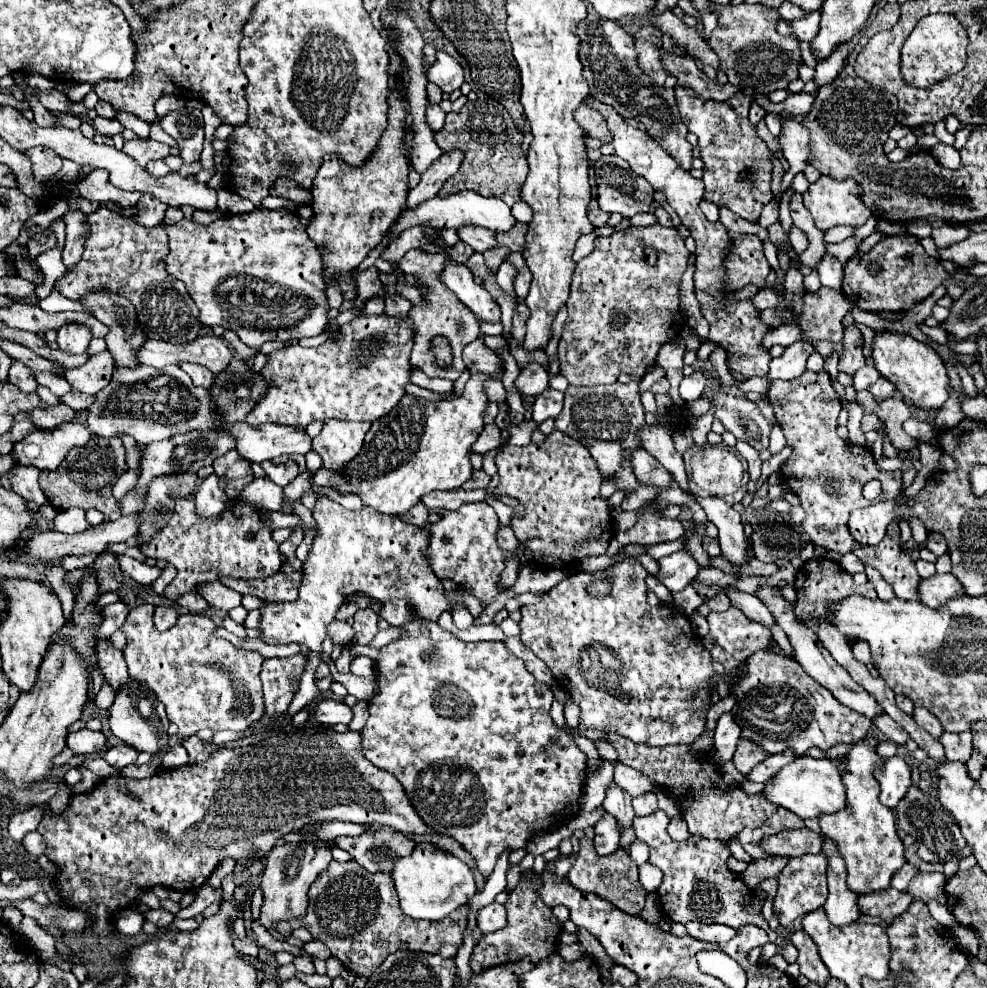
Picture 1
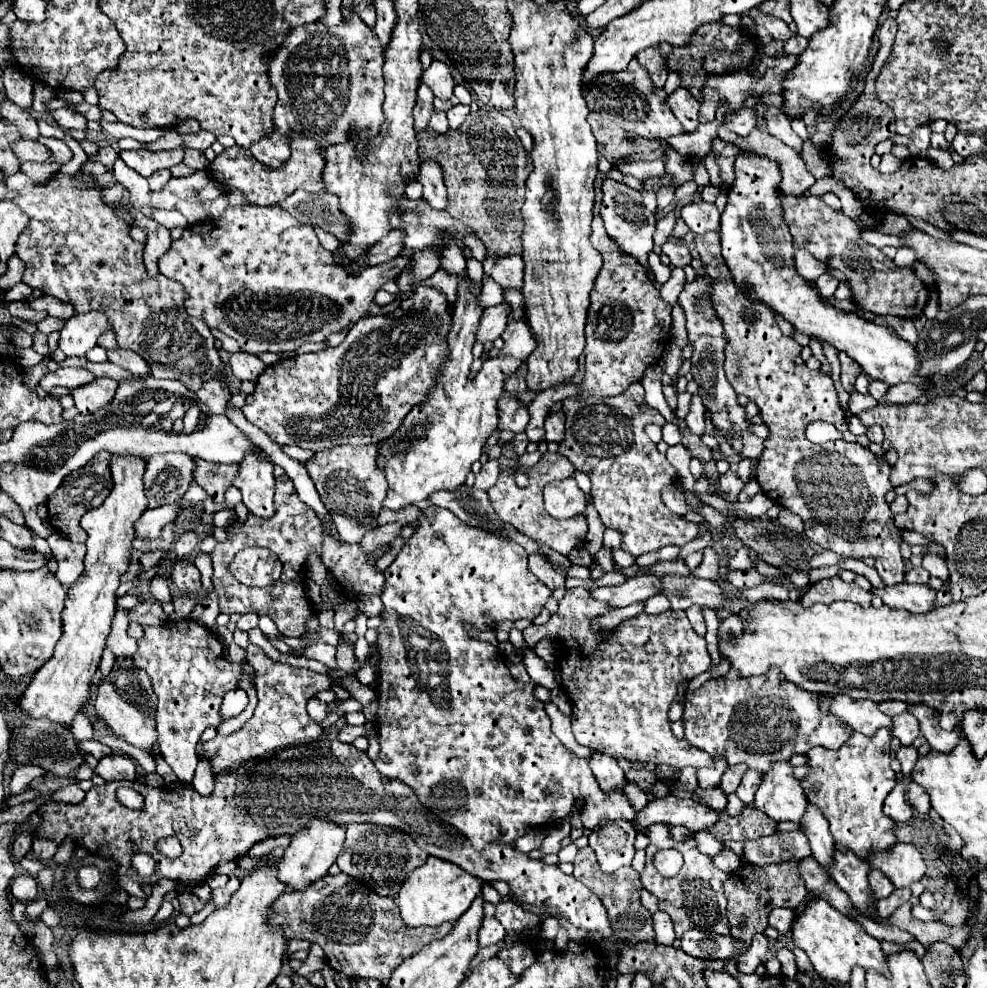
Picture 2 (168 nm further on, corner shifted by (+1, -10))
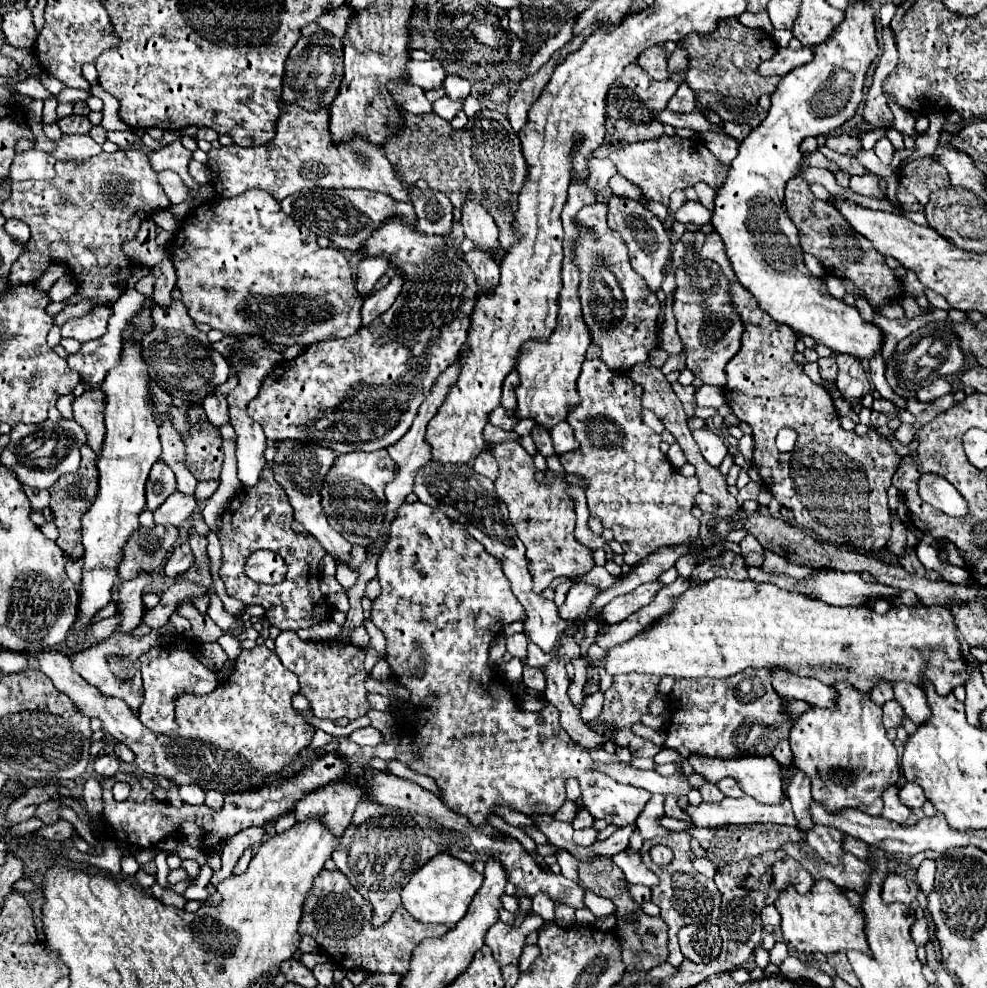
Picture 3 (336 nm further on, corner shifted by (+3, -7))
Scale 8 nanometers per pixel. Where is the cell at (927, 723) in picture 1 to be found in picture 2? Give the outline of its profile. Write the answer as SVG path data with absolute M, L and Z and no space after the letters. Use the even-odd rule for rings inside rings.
M909 712L895 716L893 718L893 734L895 734L895 738L901 740L903 746L909 746L921 734L919 720L915 720L913 714L909 714Z

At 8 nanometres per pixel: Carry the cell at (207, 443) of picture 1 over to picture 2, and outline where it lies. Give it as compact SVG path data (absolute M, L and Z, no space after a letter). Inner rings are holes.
M155 454L145 458L145 494L149 508L179 502L193 482L197 458L187 454Z

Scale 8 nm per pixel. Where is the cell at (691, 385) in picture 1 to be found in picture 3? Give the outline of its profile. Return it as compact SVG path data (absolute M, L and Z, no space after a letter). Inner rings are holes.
M699 429L699 431L693 431L693 437L695 437L697 445L701 447L701 453L707 459L707 463L711 463L713 467L719 467L721 461L725 459L725 455L729 453L721 435L713 433L711 429Z

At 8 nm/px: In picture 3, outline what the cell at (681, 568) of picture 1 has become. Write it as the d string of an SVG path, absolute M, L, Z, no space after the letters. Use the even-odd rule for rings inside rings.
M575 583L575 585L571 587L571 591L567 593L565 603L559 607L561 619L573 621L573 619L577 619L577 617L581 617L581 615L587 615L587 613L589 613L589 607L591 607L591 601L595 599L597 593L599 593L599 589L593 587L593 585Z

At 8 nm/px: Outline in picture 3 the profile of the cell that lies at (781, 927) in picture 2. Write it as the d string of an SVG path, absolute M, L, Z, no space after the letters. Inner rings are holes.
M771 905L771 907L763 907L763 911L761 911L761 923L763 923L763 925L779 927L779 921L781 921L779 911L777 911L773 905Z

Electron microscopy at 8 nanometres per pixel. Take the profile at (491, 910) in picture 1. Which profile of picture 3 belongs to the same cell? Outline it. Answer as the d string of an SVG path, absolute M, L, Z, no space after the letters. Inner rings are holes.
M529 915L521 925L505 925L505 923L495 923L487 935L485 943L493 949L493 957L501 967L507 965L517 965L521 957L521 949L525 945L525 937L531 931L537 931L537 927L543 923L539 915Z

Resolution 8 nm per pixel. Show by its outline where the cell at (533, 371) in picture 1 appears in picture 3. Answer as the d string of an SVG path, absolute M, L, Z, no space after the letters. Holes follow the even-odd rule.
M497 407L495 411L491 411L489 415L489 423L499 427L499 429L505 429L505 431L511 431L515 425L517 425L517 417L513 411L507 411L503 407Z

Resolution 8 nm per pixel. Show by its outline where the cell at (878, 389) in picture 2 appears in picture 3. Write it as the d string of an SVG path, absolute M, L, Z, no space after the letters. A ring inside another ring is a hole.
M875 353L871 359L869 359L869 363L871 363L871 369L869 369L869 379L871 379L871 383L875 385L875 389L885 397L886 400L893 401L897 407L902 410L906 410L906 400L896 393L891 391L891 387L887 385L887 381L885 381L885 361L883 361L883 355L881 353Z

